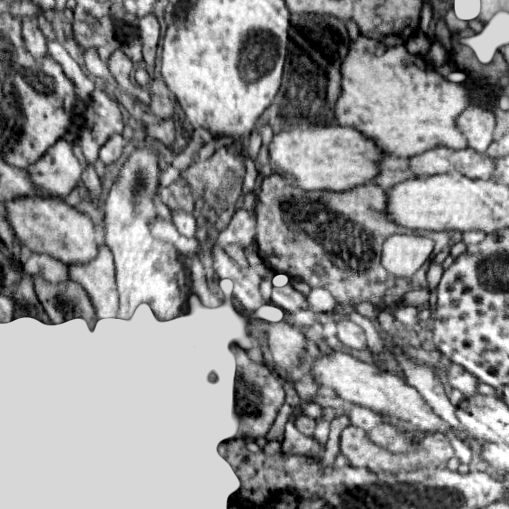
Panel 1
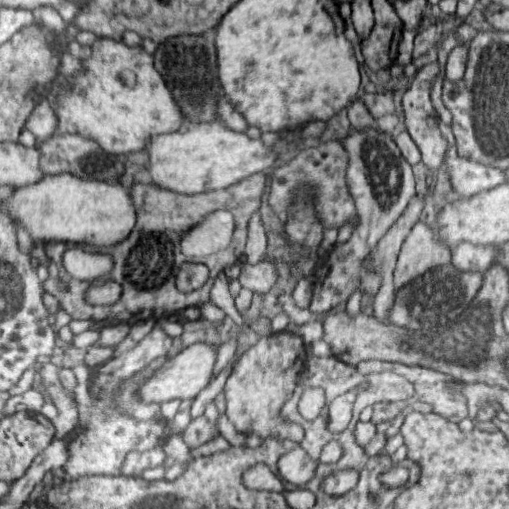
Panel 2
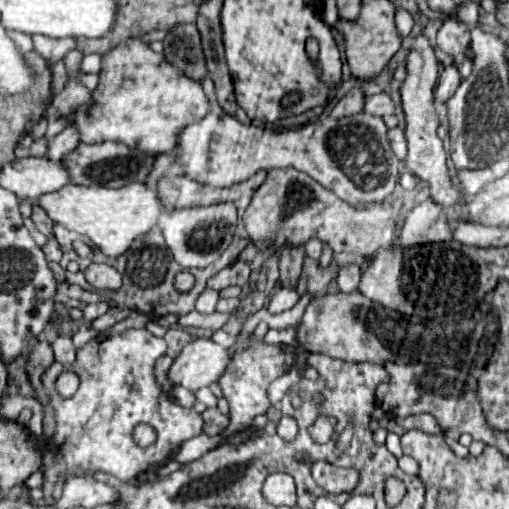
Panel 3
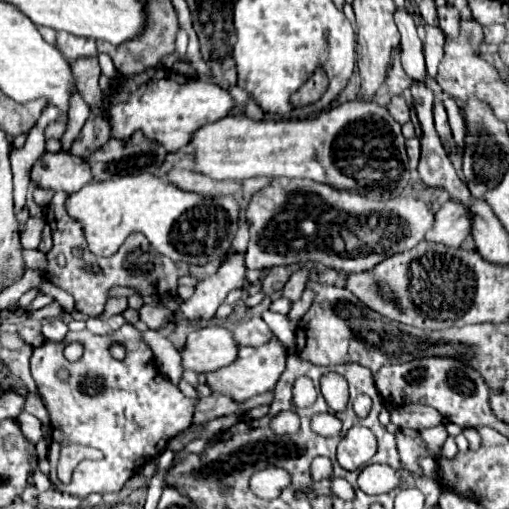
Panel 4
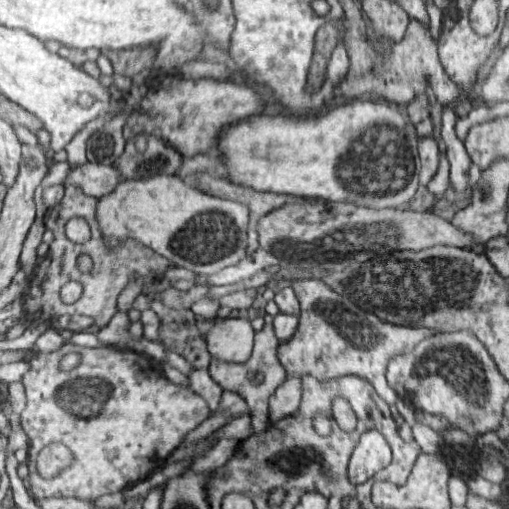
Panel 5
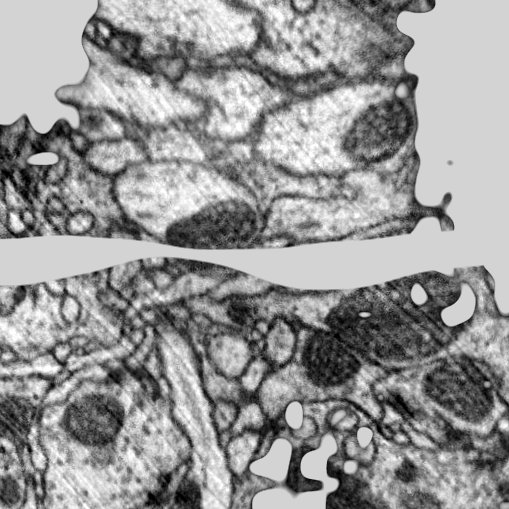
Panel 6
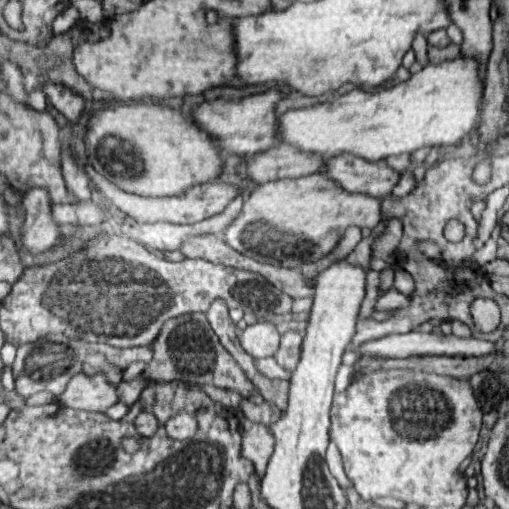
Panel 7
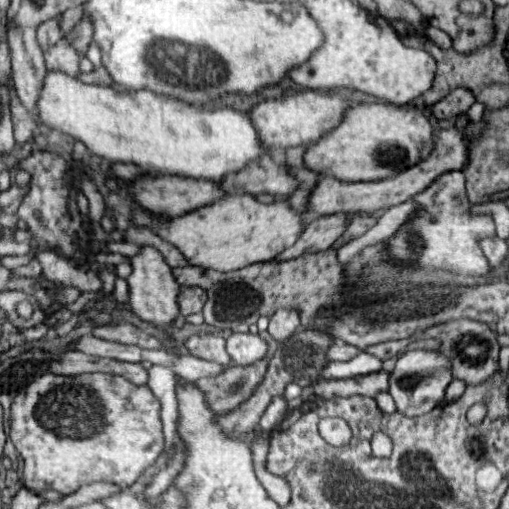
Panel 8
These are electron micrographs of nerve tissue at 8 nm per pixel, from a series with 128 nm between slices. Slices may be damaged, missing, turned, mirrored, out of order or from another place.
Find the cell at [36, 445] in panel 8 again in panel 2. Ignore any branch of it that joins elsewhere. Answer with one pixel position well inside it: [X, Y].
[103, 442]

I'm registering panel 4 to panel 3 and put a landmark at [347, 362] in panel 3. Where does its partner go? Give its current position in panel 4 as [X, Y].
[352, 360]

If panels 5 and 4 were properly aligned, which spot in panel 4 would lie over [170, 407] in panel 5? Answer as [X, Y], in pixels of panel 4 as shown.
[166, 400]

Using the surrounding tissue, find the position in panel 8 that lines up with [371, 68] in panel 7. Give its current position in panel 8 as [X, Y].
[135, 64]

